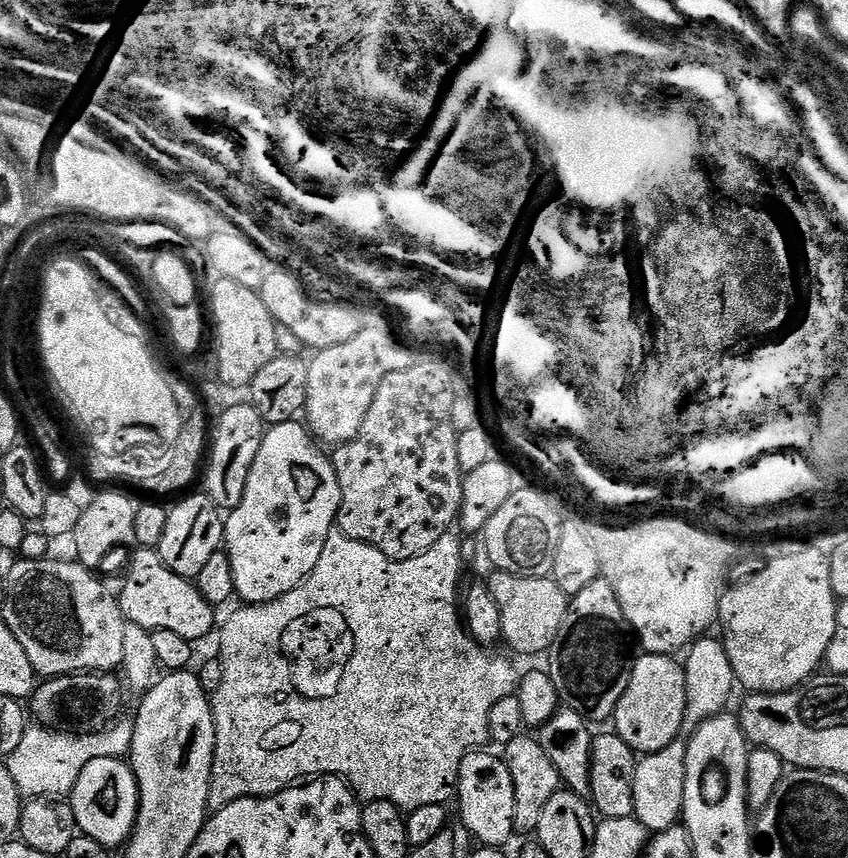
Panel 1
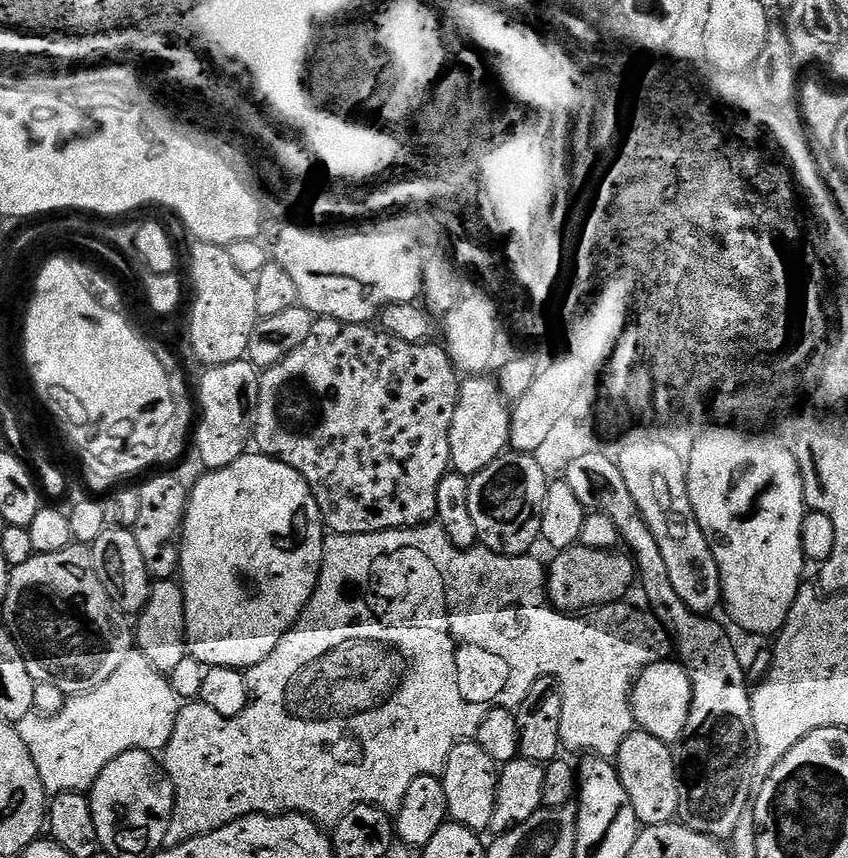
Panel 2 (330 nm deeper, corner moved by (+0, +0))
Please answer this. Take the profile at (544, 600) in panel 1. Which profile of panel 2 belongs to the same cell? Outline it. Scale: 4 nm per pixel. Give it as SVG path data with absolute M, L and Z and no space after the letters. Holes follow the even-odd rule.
M573 546L555 553L547 565L548 599L559 612L584 614L589 610L614 604L625 599L624 595L637 583L636 562L624 550L599 552L597 548Z

